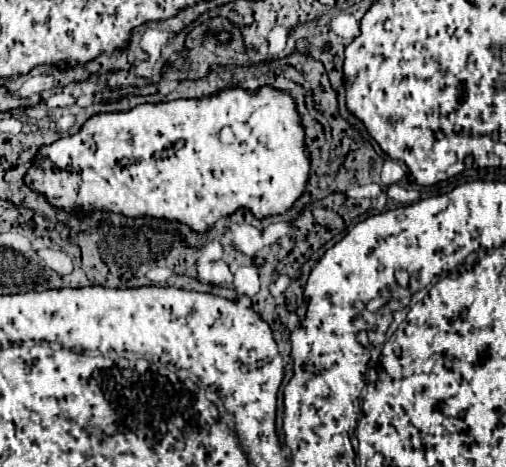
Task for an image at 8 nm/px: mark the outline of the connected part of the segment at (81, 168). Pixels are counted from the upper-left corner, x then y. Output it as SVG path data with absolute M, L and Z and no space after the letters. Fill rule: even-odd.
M262 86L258 90L224 88L224 90L218 90L218 92L214 92L210 96L202 96L202 98L178 98L178 100L158 102L158 104L138 104L136 108L132 108L128 112L94 114L84 122L80 132L76 132L68 138L60 138L54 144L40 146L40 152L36 154L36 158L32 158L32 166L24 174L24 184L32 192L42 194L50 206L72 212L72 214L92 216L100 210L108 210L108 212L116 212L116 214L122 214L128 218L140 218L140 216L164 218L164 220L182 222L188 228L192 228L194 232L202 234L202 232L208 232L216 224L218 218L232 216L238 208L250 208L250 212L260 220L288 212L294 206L294 202L304 194L308 178L310 178L310 152L306 148L304 136L306 134L304 134L304 126L300 122L300 114L298 114L296 104L288 92L276 90L272 86Z

